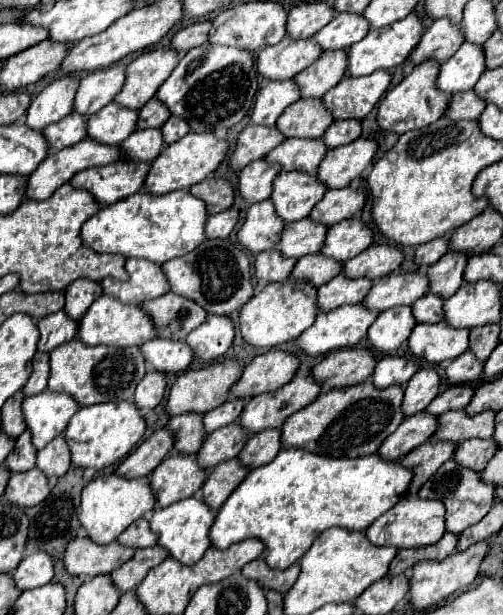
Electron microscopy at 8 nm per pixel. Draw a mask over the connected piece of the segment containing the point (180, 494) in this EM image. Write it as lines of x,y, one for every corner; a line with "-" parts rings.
170,454
150,476
158,506
168,506
194,496
206,480
206,470
196,464
196,454

